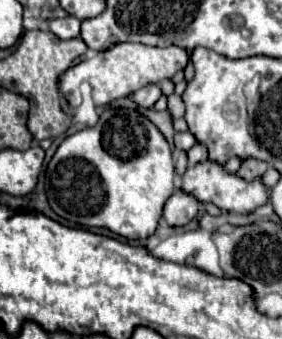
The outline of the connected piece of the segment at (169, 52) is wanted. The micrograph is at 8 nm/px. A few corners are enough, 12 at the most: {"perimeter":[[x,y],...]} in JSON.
{"perimeter":[[135,42],[95,52],[59,76],[59,94],[95,106],[173,78],[189,56],[179,46]]}

